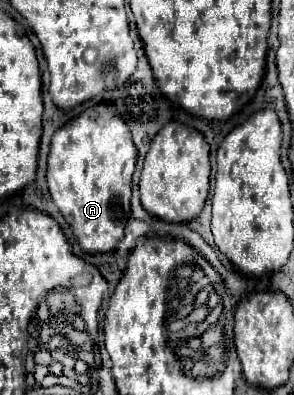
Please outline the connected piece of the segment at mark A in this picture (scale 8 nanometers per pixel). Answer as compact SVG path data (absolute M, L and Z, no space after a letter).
M98 104L84 110L54 134L46 174L48 190L84 252L114 252L124 236L124 226L130 218L134 168L136 146L126 122L116 114L112 104Z

